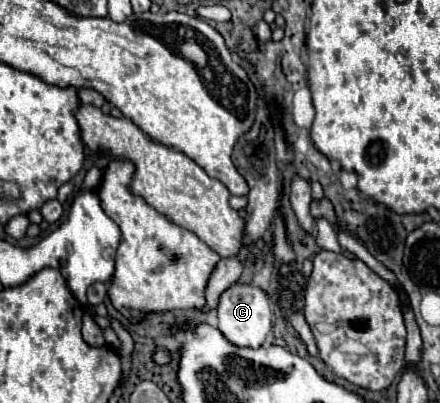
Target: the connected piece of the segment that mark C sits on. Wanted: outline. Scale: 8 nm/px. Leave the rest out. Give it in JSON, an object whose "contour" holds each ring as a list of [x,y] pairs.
{"contour":[[[235,283],[233,287],[229,287],[217,305],[217,317],[219,317],[219,325],[217,329],[225,335],[225,339],[229,339],[229,343],[237,345],[237,347],[251,347],[257,349],[265,343],[267,335],[271,333],[271,305],[267,295],[263,293],[263,289],[253,287],[253,285],[243,285],[243,283]]]}

